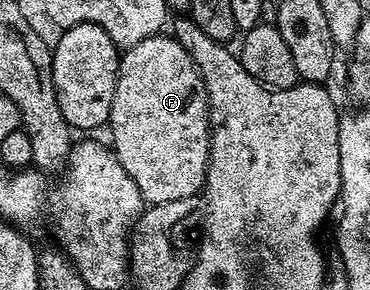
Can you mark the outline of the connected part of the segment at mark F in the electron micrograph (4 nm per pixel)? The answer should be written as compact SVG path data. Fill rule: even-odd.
M157 34L138 42L138 46L123 49L108 124L112 128L111 149L118 162L122 162L126 174L134 178L141 196L148 204L186 200L195 197L195 192L197 195L203 189L204 176L208 173L210 146L208 95L204 80L200 77L200 69L175 36Z

